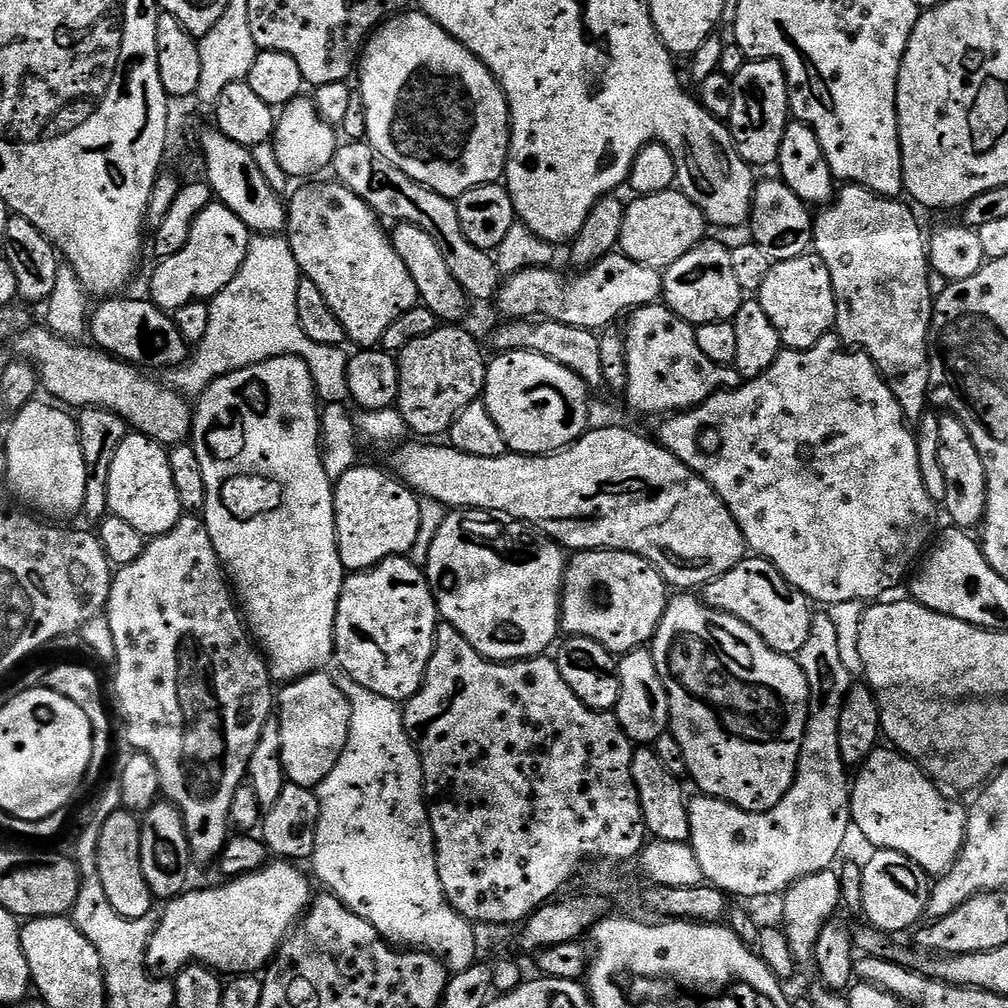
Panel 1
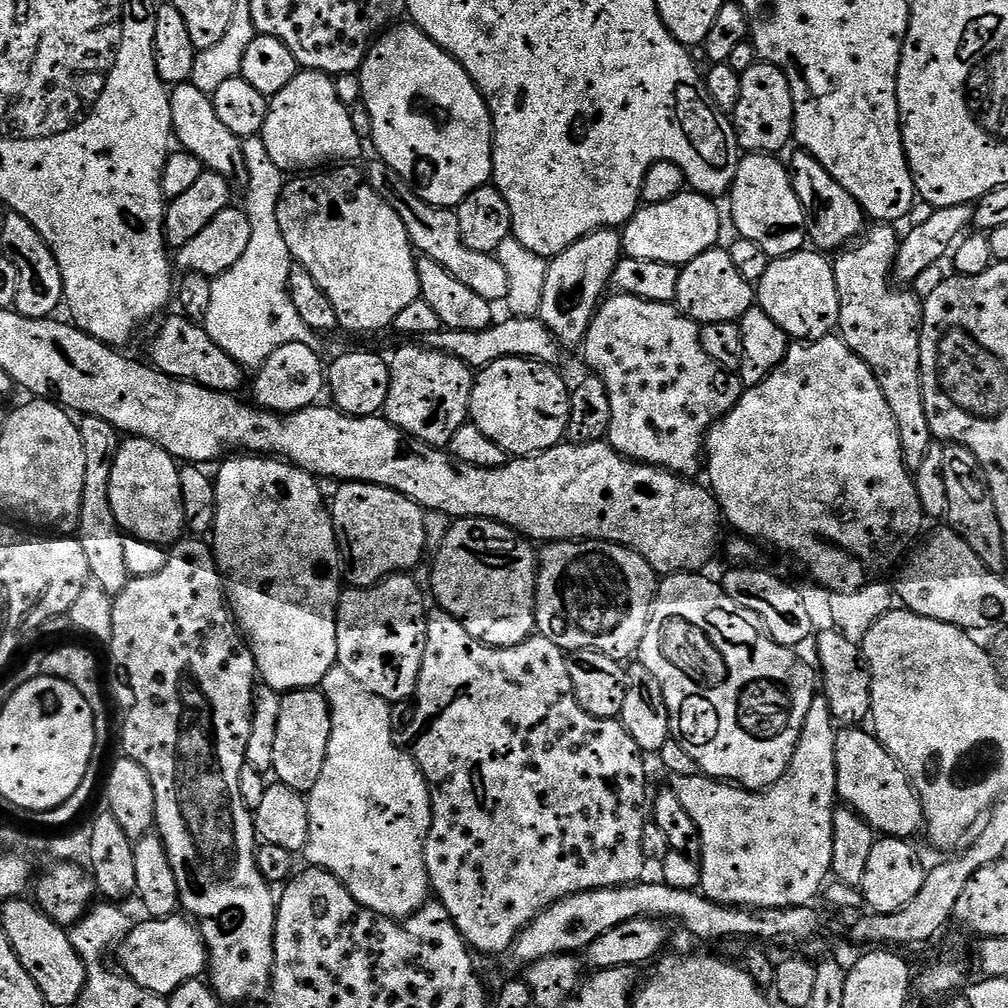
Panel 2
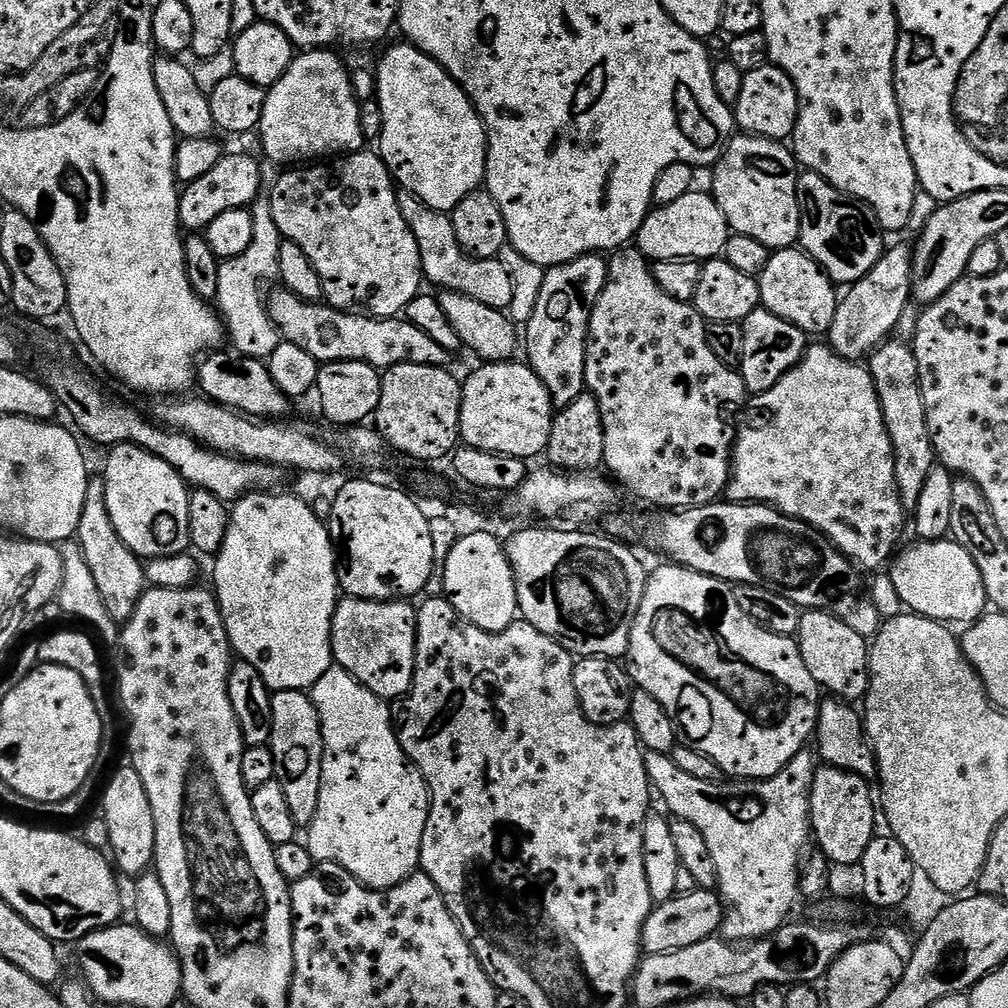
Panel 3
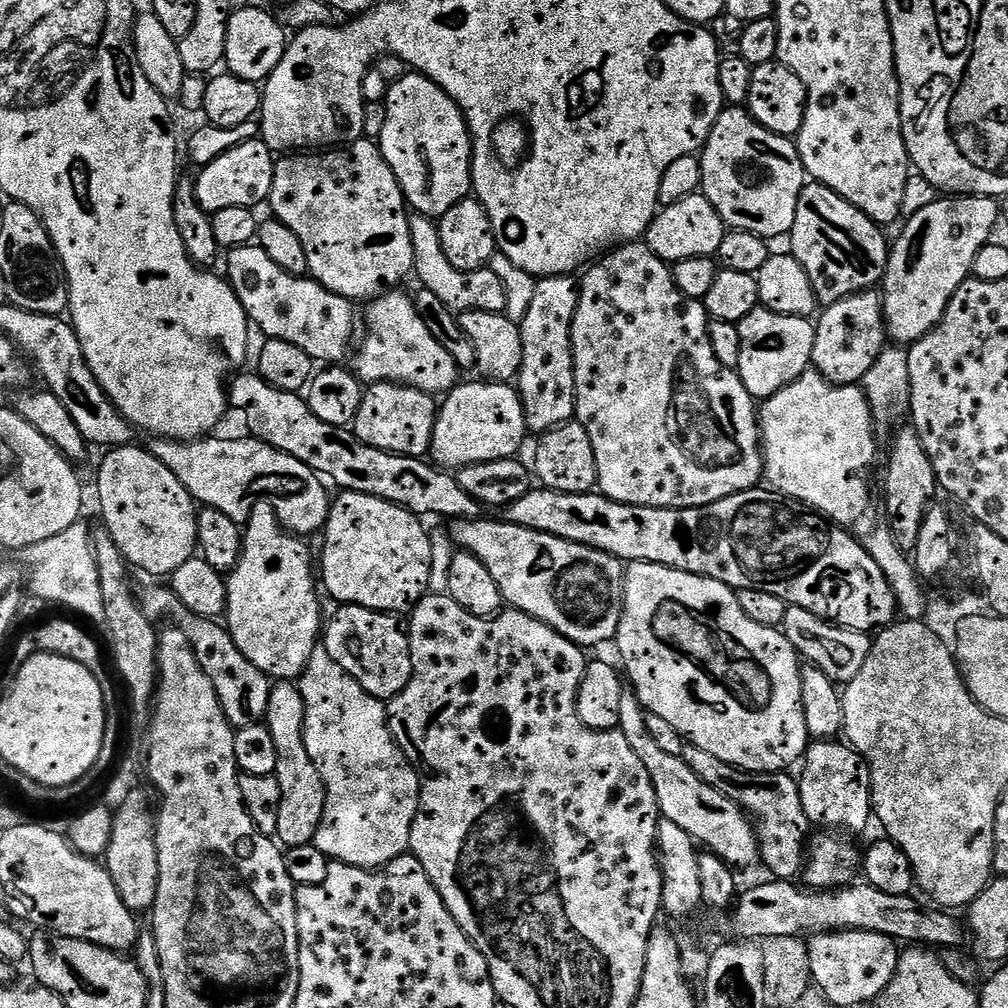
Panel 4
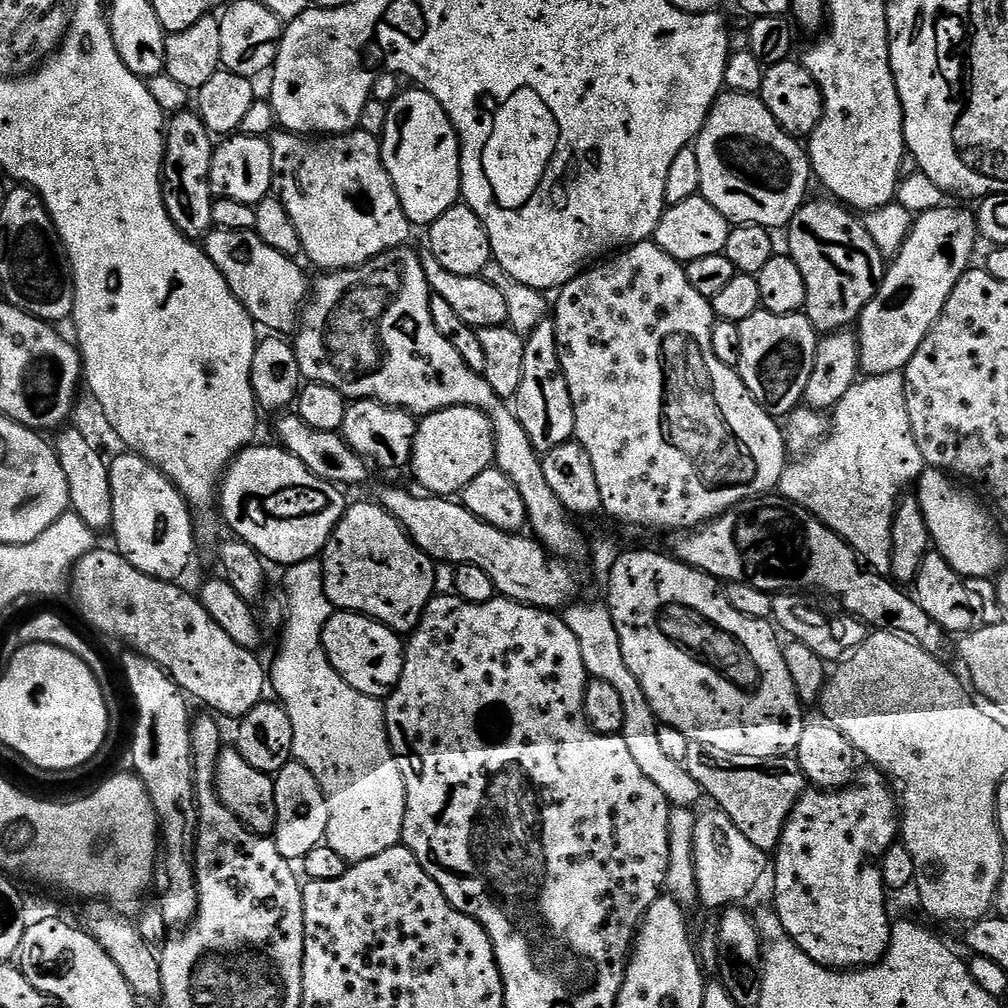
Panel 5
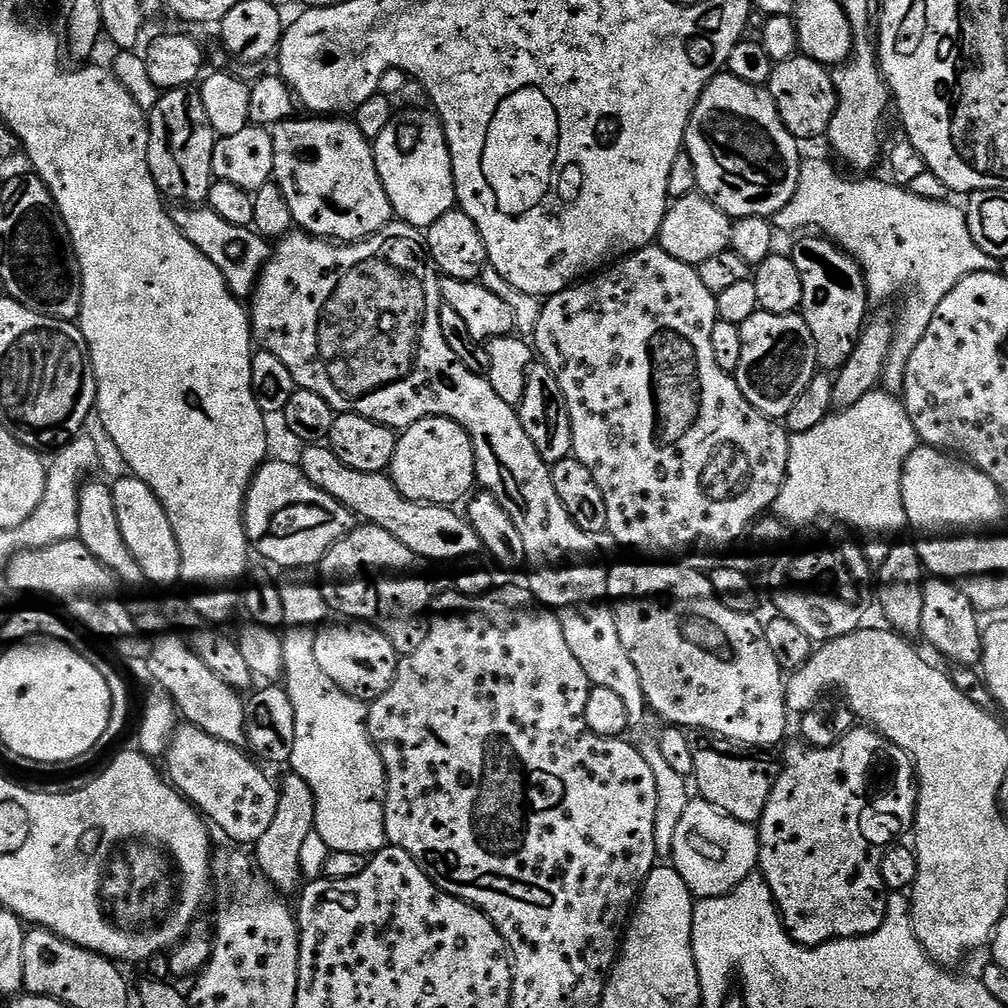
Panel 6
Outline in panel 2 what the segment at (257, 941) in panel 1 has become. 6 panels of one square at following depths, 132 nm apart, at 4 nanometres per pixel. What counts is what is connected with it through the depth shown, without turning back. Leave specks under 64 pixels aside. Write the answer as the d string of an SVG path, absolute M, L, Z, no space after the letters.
M180 914L164 920L144 918L141 924L140 921L133 923L132 932L120 941L114 956L120 959L118 968L125 976L165 998L178 990L178 986L201 979L208 967L208 947L204 945L200 929L191 919Z

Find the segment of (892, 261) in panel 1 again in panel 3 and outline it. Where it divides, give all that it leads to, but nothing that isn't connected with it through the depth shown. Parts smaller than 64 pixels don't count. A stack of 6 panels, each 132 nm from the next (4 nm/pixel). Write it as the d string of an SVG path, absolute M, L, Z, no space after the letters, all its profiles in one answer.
M892 338L872 353L866 364L878 394L882 418L890 434L894 454L894 478L905 513L915 513L922 486L930 478L930 470L937 467L936 451L930 442L926 426L926 402L922 402L922 386L918 378L916 354L907 343Z

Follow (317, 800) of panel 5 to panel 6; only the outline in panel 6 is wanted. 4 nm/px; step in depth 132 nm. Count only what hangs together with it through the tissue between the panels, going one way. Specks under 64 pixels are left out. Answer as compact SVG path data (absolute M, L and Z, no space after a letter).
M288 774L279 789L280 805L274 818L274 826L270 826L270 830L266 830L266 834L262 834L262 838L256 841L254 860L264 879L273 888L287 894L292 891L295 893L302 884L300 859L304 856L304 843L307 842L308 835L313 835L316 827L316 799L308 783L294 774Z

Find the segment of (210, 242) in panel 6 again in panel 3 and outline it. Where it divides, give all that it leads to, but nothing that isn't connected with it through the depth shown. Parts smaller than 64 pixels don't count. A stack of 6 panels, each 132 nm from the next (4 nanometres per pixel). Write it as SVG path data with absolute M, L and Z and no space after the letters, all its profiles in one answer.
M282 286L267 297L268 313L281 337L294 346L302 346L318 362L357 360L372 364L378 370L387 370L399 364L417 364L442 368L451 365L453 353L448 352L434 338L418 330L403 318L377 318L359 311L341 312L324 302L298 298Z

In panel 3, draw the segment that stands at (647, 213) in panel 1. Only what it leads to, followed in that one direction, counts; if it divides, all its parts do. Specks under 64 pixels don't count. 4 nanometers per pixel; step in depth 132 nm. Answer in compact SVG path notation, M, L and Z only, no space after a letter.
M693 190L678 198L678 202L670 202L670 206L653 207L636 232L634 244L652 262L670 258L707 262L723 257L729 235L726 214L722 214L716 199L707 191Z

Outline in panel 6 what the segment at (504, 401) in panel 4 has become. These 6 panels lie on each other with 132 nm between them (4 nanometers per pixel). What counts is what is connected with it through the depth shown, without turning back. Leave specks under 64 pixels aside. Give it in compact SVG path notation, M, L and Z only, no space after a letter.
M441 416L414 422L399 433L390 475L396 489L414 502L456 506L477 487L476 459L470 434L466 434L458 422Z

